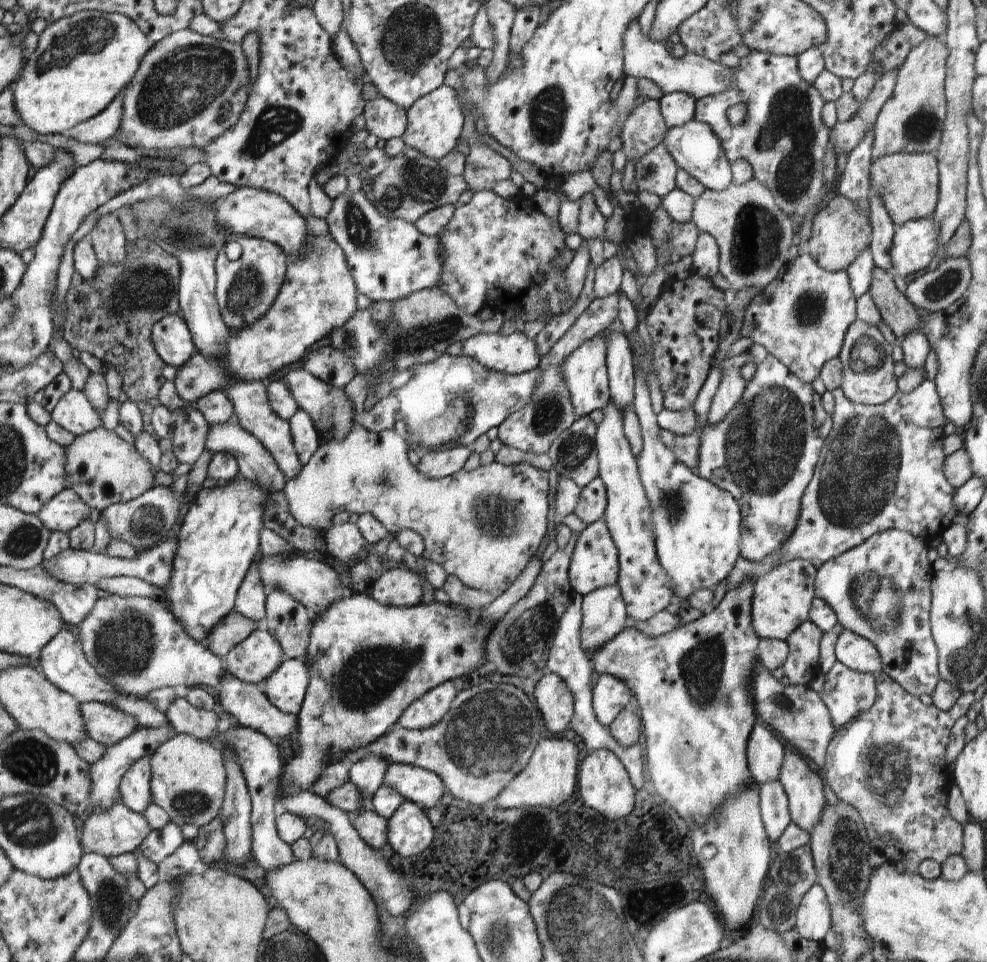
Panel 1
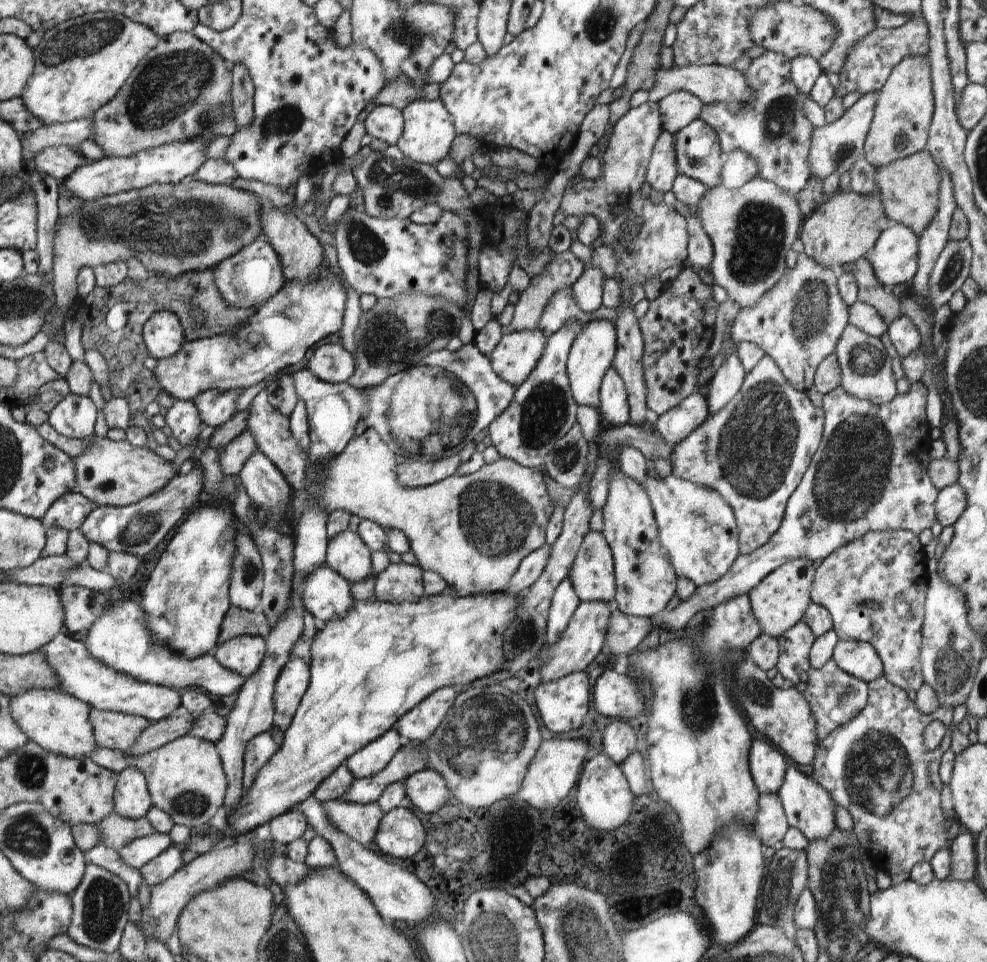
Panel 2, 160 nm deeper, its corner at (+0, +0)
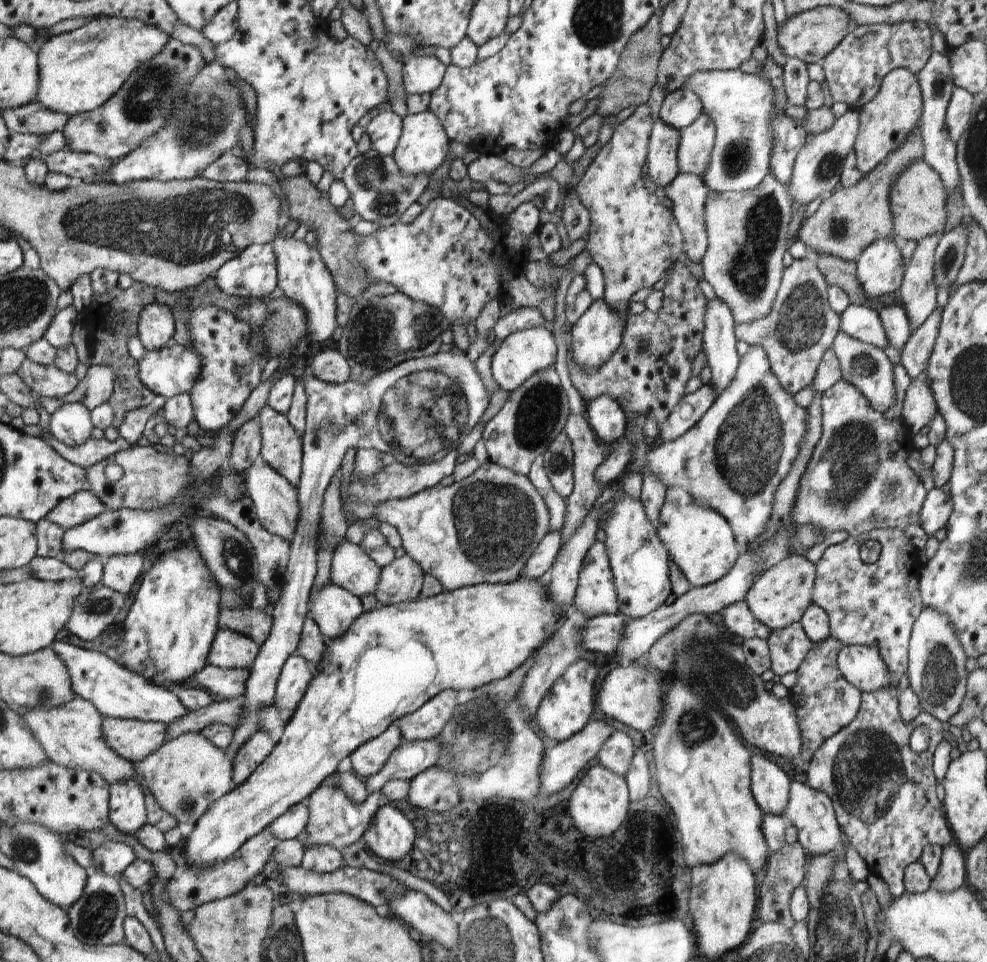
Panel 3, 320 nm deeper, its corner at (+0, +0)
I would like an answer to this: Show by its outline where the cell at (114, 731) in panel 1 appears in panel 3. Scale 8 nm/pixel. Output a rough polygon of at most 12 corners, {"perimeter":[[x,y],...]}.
{"perimeter":[[104,718],[114,752],[140,763],[168,740],[160,721]]}

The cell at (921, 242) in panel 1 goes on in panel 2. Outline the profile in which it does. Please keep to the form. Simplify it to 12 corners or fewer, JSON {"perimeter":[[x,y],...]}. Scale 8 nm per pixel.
{"perimeter":[[891,222],[868,260],[882,286],[917,271],[919,237]]}

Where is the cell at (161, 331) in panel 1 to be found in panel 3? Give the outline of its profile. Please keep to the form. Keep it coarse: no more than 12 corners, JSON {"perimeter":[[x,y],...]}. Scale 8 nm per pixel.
{"perimeter":[[168,305],[140,311],[137,337],[146,351],[166,347],[174,320]]}

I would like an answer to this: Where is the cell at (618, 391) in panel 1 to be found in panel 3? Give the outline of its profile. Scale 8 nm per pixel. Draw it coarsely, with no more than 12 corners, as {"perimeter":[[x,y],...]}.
{"perimeter":[[610,395],[585,406],[600,441],[614,445],[627,432],[628,414]]}

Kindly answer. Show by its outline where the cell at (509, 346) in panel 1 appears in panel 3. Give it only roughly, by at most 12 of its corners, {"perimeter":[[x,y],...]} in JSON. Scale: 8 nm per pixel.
{"perimeter":[[542,325],[497,346],[492,376],[512,392],[557,359],[555,336]]}

